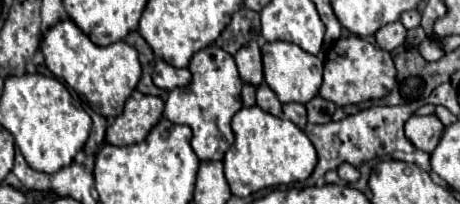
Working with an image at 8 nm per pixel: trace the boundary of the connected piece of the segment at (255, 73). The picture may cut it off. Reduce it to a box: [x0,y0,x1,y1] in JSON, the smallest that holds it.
[235,41,263,85]

